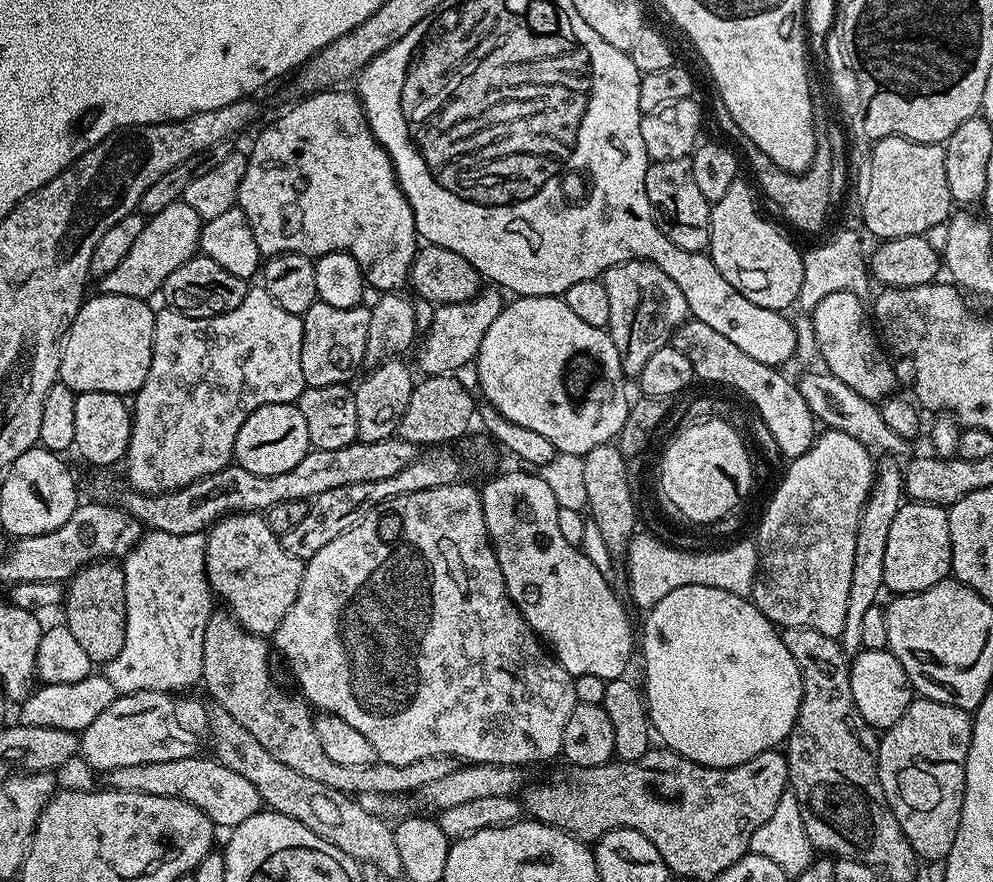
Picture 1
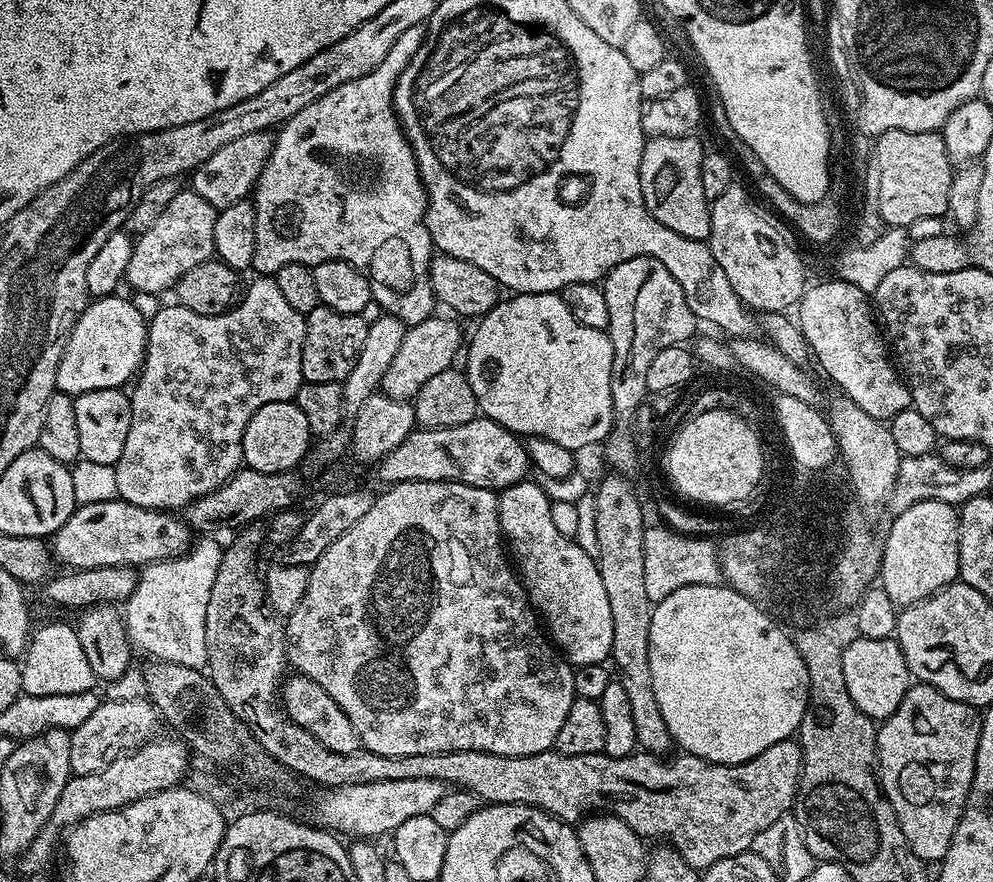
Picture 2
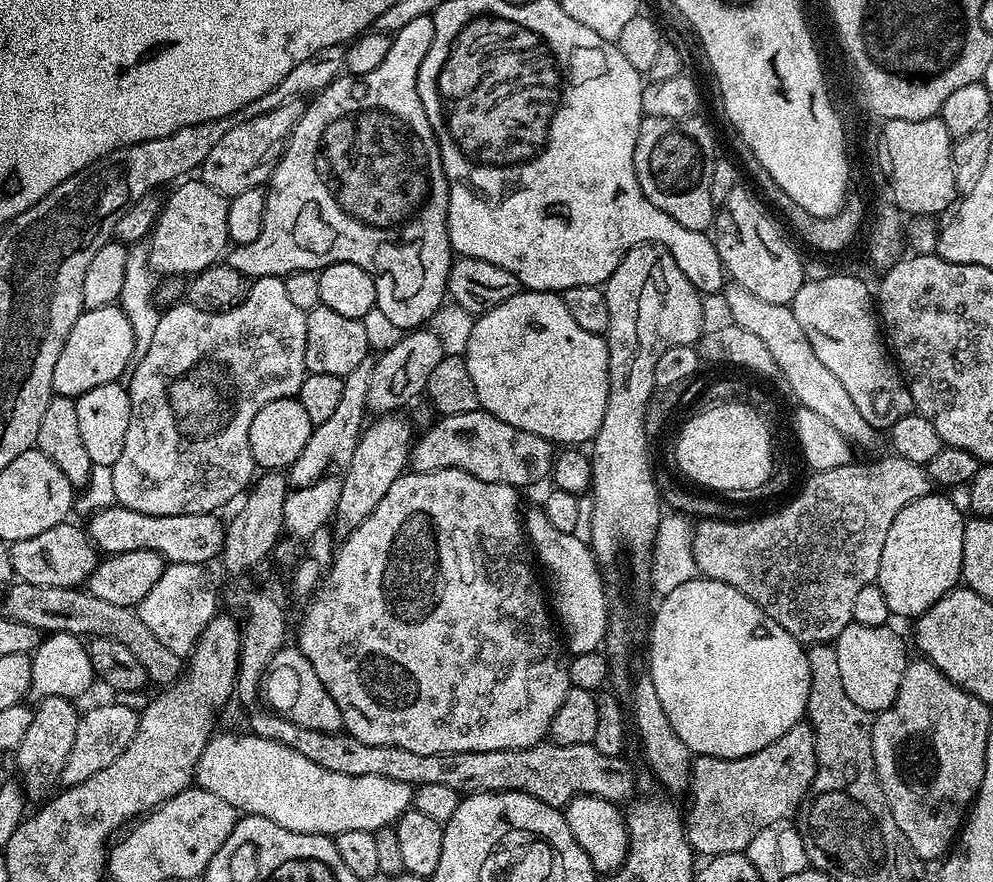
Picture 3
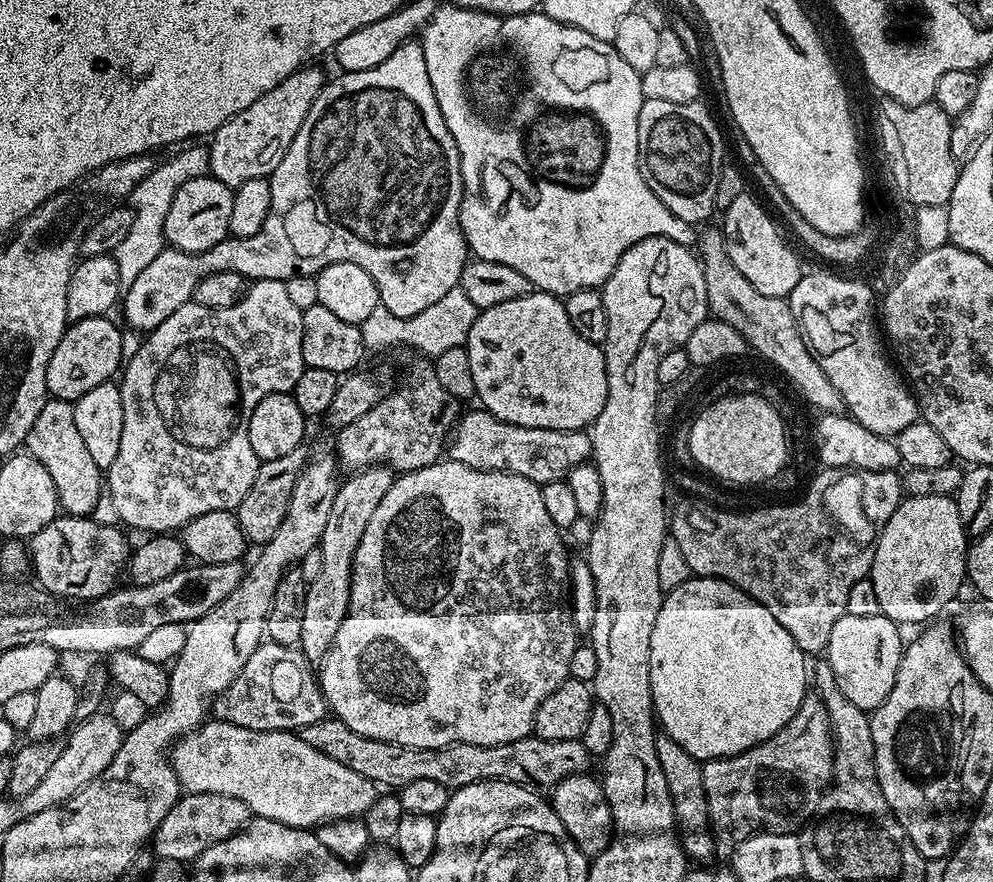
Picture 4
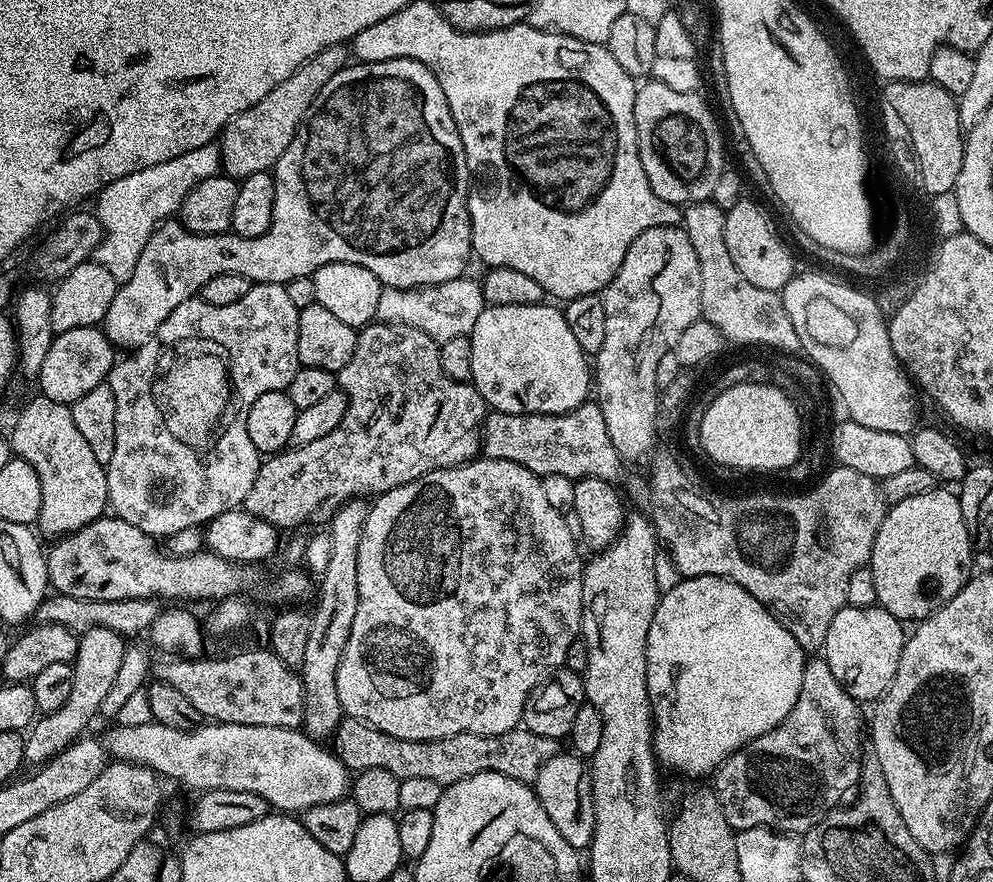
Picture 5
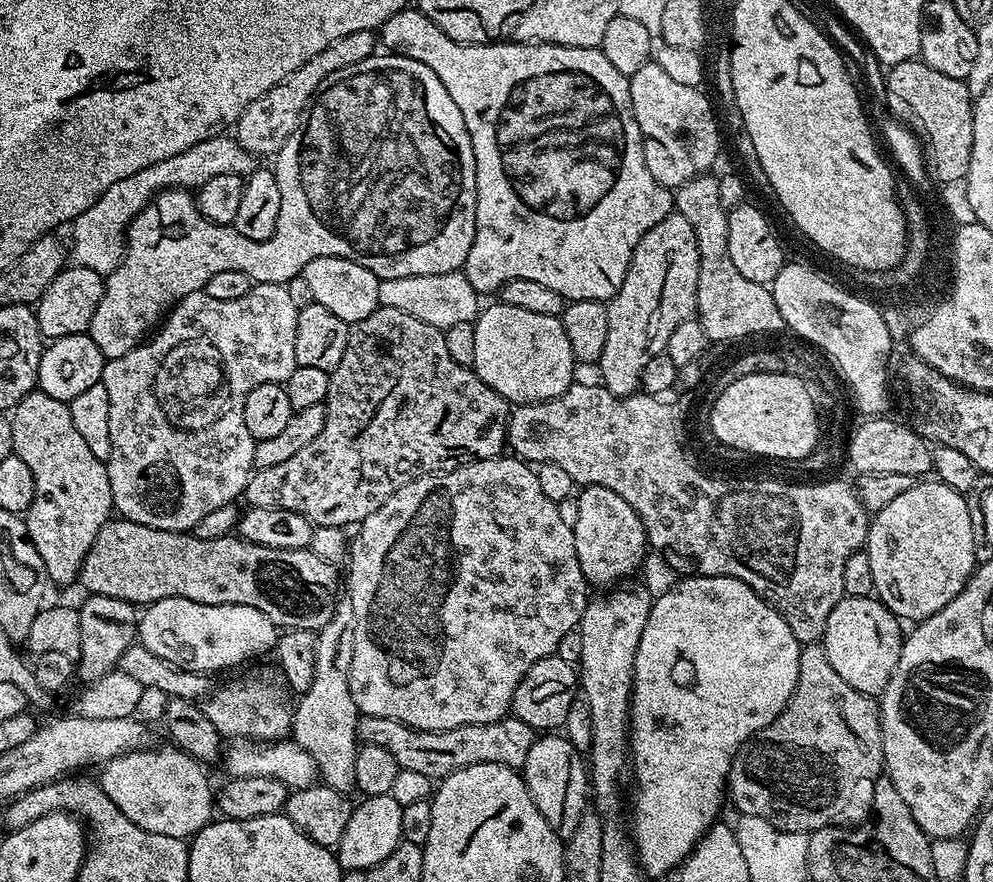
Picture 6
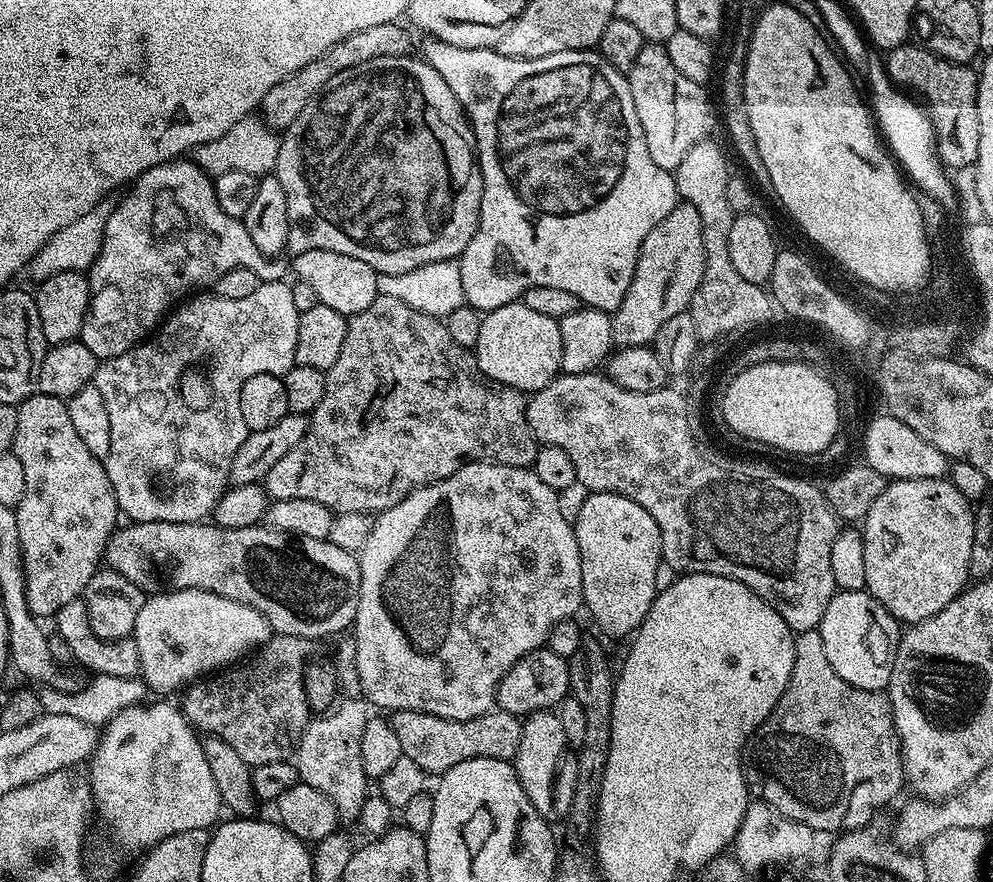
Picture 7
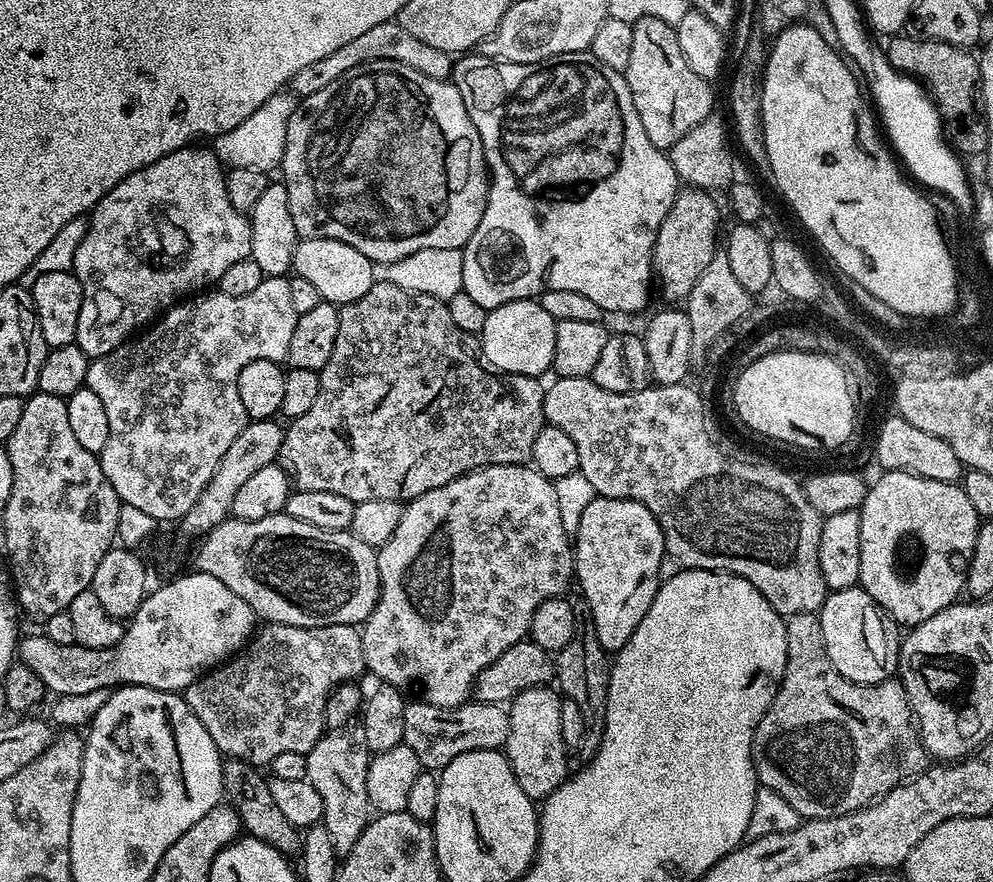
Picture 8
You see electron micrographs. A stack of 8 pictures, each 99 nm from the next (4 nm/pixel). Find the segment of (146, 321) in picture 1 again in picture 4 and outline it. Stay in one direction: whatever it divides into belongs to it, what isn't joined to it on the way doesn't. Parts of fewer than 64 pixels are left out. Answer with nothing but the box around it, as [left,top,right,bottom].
[46,316,124,402]

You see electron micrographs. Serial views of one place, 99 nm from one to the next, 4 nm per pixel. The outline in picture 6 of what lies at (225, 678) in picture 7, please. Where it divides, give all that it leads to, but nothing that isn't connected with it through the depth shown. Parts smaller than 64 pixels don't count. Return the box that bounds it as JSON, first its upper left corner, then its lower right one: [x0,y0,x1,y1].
[202,662,294,742]

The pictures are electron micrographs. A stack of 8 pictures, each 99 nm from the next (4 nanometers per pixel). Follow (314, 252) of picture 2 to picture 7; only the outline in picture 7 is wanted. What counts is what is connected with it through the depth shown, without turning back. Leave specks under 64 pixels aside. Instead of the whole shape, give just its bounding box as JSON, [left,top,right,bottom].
[78,55,482,361]

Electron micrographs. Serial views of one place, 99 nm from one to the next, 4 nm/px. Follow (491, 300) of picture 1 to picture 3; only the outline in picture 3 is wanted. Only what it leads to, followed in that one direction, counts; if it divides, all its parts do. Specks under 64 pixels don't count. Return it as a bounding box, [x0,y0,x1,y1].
[366,330,446,414]

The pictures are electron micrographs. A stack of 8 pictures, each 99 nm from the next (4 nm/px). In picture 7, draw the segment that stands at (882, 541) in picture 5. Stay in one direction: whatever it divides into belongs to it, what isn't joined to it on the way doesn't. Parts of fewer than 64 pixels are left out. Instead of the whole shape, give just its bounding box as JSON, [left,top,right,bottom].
[862,479,976,626]

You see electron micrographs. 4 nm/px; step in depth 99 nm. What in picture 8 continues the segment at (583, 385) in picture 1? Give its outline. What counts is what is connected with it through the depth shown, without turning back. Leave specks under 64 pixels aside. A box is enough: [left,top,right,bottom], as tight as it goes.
[478,298,557,377]

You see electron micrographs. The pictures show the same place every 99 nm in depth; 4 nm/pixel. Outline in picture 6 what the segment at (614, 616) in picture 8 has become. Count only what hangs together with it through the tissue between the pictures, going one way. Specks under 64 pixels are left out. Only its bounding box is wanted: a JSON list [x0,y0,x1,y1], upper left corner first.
[572,484,650,586]

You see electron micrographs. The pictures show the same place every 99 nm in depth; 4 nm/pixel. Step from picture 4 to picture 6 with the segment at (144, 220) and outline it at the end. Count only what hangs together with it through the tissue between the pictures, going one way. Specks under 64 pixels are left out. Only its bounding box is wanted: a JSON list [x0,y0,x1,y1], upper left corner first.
[70,134,258,278]

